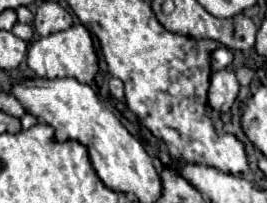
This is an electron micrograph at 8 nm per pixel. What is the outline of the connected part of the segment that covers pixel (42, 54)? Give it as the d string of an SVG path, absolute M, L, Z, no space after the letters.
M83 24L71 26L69 30L49 34L45 38L39 38L37 42L33 42L29 48L29 54L27 54L27 64L39 78L75 78L83 84L91 84L99 70L91 34L87 32L87 28Z

